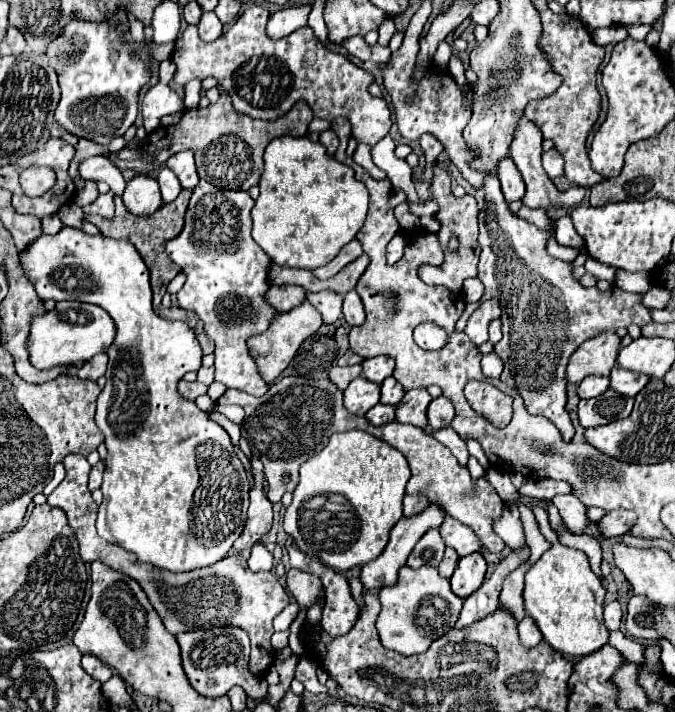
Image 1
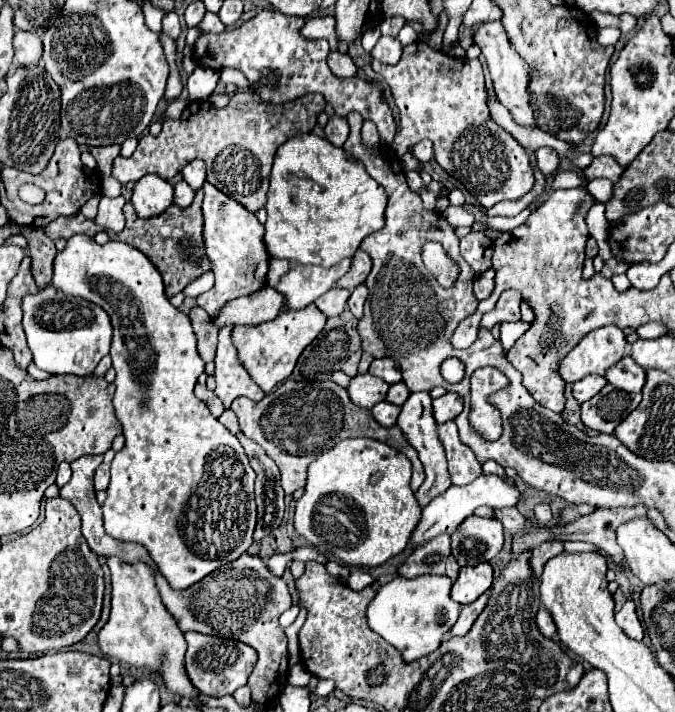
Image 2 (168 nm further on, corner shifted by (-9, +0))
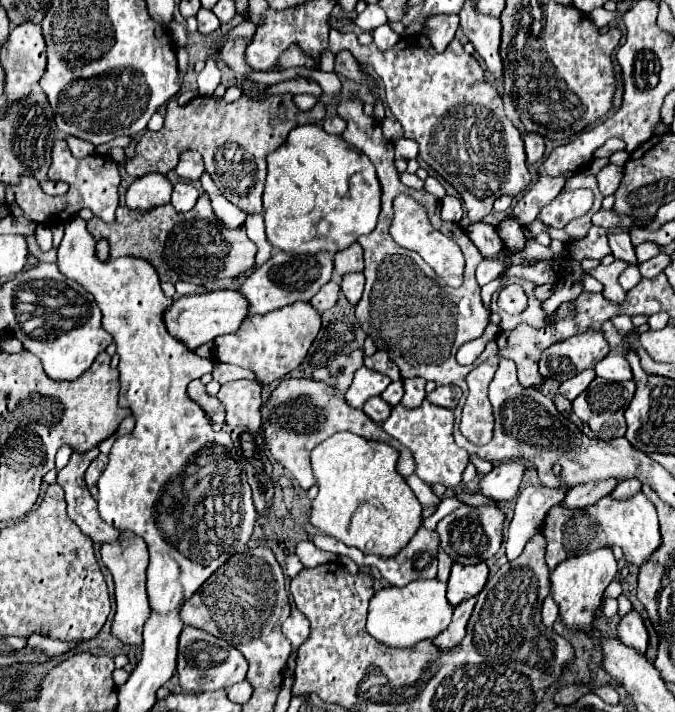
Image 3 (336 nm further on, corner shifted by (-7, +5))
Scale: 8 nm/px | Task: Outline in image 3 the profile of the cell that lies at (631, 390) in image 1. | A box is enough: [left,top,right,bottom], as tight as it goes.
[595,353,633,381]

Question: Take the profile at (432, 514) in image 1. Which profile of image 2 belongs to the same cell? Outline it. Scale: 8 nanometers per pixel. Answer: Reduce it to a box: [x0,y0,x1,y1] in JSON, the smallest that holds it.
[411,474,521,548]

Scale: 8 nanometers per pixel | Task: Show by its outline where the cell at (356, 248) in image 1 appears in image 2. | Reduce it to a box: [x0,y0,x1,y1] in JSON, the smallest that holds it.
[275,258,351,310]

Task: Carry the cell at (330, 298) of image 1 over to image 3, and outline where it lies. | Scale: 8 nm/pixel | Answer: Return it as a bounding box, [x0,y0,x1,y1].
[311,281,339,313]

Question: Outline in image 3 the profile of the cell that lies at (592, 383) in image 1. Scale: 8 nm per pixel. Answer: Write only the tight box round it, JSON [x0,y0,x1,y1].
[559,369,595,401]

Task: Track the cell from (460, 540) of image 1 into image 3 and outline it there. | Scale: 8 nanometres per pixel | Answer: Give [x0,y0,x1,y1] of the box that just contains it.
[437,505,503,565]

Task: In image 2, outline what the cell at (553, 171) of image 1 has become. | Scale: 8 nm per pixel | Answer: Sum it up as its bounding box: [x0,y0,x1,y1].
[535,148,559,174]

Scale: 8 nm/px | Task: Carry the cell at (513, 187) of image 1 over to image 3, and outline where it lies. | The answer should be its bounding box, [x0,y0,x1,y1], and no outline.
[349,35,531,229]

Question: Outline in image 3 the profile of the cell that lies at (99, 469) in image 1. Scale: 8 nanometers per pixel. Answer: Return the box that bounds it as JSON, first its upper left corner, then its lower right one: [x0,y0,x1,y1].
[85,455,107,487]

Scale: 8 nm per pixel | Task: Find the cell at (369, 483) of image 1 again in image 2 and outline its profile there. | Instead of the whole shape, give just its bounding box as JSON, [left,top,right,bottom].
[295,438,421,566]

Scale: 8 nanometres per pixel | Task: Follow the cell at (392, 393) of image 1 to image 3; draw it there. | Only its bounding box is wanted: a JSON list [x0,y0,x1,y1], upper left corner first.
[381,381,403,405]

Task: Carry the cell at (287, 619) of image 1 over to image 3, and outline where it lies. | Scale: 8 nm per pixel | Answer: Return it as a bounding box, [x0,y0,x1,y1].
[283,607,309,649]

